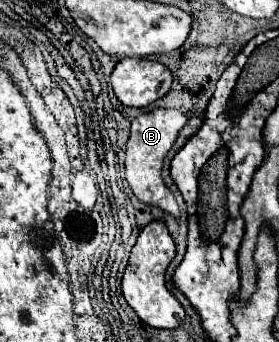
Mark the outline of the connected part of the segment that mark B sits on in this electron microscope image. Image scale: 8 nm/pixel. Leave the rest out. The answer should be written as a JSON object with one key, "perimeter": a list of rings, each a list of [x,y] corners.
{"perimeter":[[[153,109],[149,113],[139,115],[137,119],[133,119],[131,123],[131,135],[129,141],[125,145],[125,169],[127,169],[127,183],[133,189],[135,197],[141,203],[147,205],[155,205],[171,215],[179,215],[179,205],[173,197],[173,193],[169,191],[169,187],[163,183],[161,177],[161,167],[163,167],[163,159],[169,153],[169,149],[173,147],[179,131],[187,125],[189,117],[177,109]]]}

